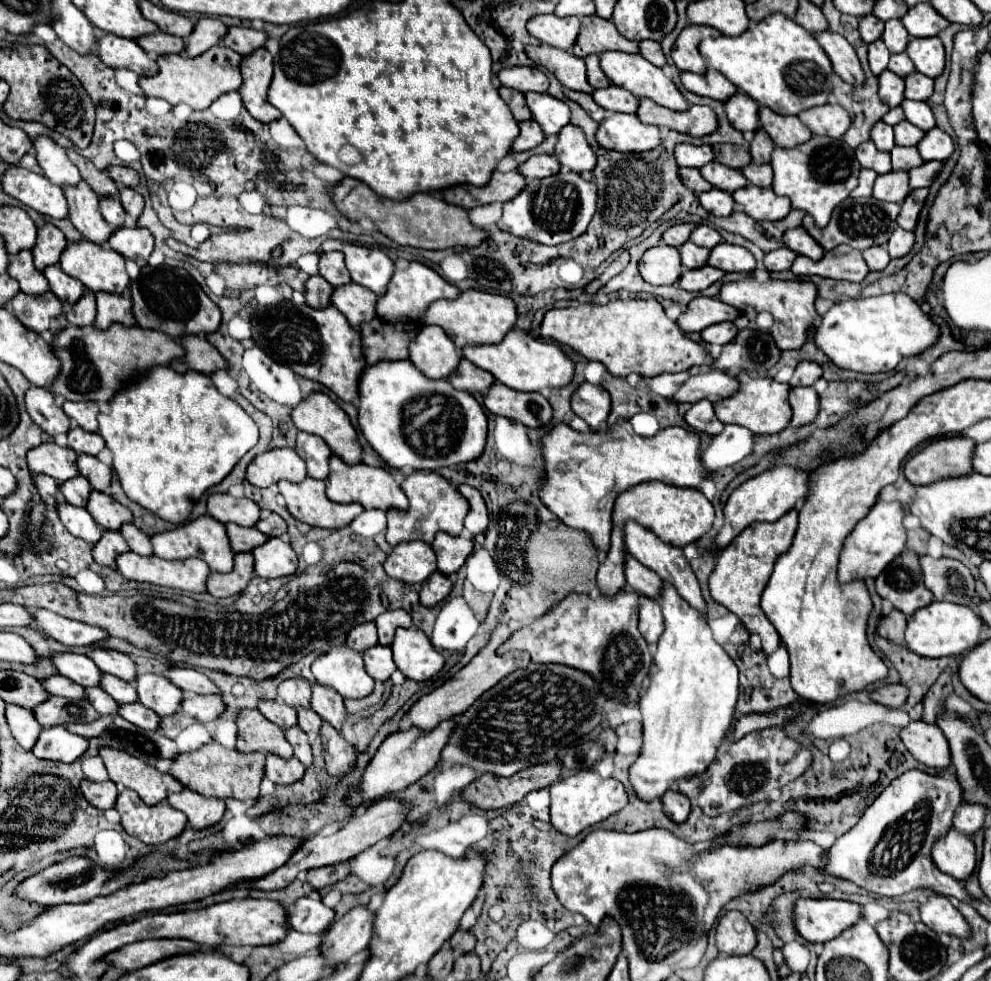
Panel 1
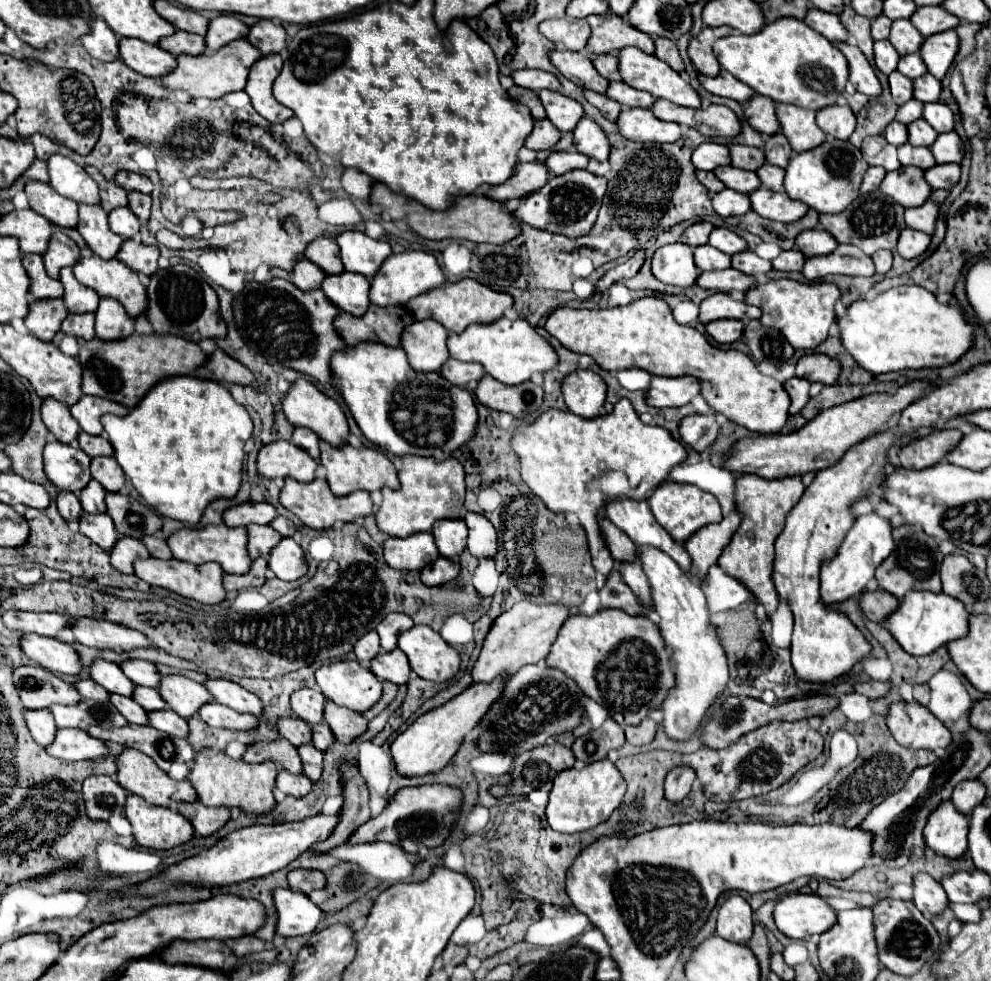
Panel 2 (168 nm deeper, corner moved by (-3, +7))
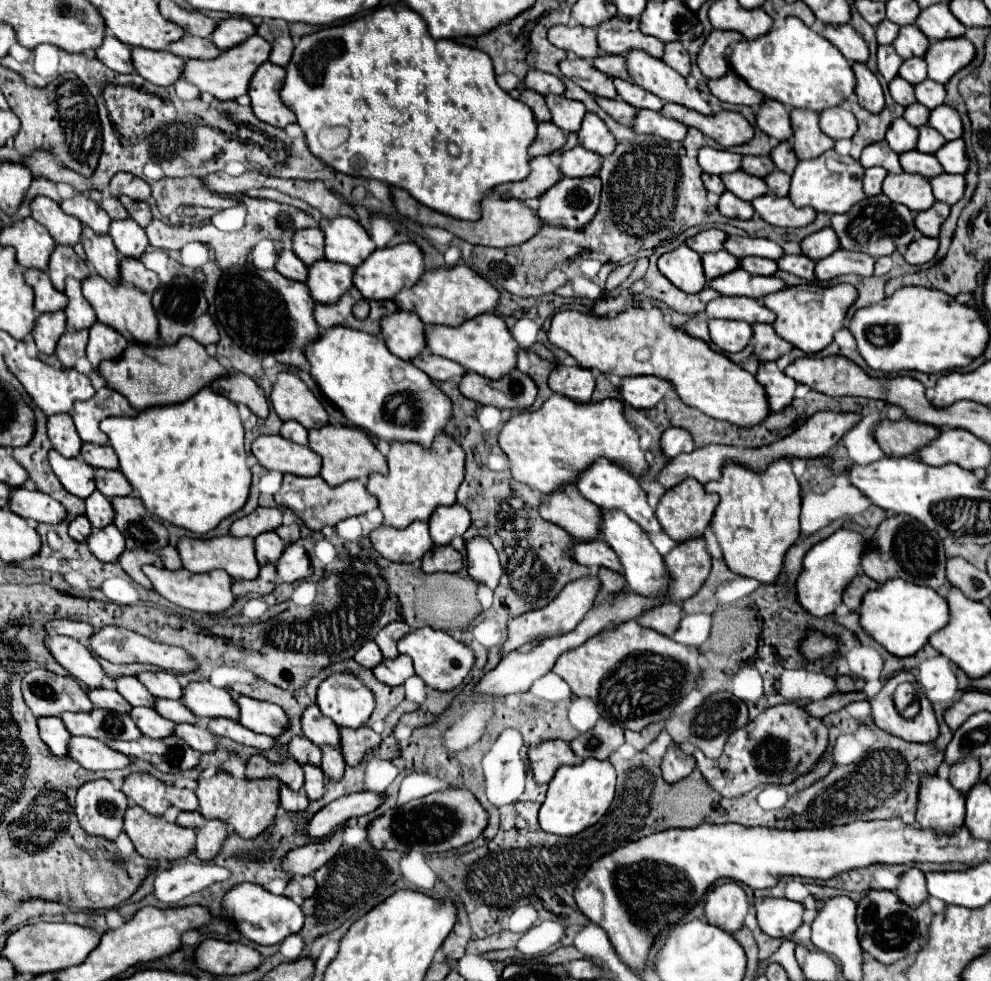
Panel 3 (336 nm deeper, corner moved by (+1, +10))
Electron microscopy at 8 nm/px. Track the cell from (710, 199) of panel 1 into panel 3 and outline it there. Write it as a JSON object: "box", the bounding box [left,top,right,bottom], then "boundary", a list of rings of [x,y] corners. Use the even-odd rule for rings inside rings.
{"box":[718,191,754,219],"boundary":[[[726,191],[720,201],[718,201],[718,209],[724,217],[736,217],[736,219],[752,219],[754,211],[752,205],[748,201],[738,199],[736,195],[732,195],[730,191]]]}

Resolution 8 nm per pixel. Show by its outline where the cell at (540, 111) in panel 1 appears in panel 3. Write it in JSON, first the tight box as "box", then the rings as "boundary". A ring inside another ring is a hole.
{"box":[546,95,586,133],"boundary":[[[546,95],[548,109],[552,113],[552,123],[556,123],[566,133],[578,133],[586,107],[580,101],[566,99],[564,95]]]}

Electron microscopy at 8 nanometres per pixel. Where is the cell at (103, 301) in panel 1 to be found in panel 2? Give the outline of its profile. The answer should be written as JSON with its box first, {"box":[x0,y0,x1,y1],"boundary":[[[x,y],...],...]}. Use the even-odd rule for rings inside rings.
{"box":[96,298,136,340],"boundary":[[[100,298],[96,310],[96,336],[100,340],[118,340],[134,332],[136,320],[114,298]]]}

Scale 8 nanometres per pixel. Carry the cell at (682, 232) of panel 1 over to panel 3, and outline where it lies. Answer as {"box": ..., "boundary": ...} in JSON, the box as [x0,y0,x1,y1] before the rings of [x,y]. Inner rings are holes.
{"box":[686,229,726,253],"boundary":[[[704,229],[700,231],[698,235],[690,237],[686,241],[686,245],[690,249],[694,249],[696,253],[716,253],[724,247],[724,241],[726,241],[726,233],[720,231],[720,229]]]}

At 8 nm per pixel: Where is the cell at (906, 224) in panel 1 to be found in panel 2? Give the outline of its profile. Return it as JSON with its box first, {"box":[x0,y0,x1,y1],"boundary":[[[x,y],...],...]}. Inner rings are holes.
{"box":[906,190,948,234],"boundary":[[[932,190],[932,194],[928,196],[928,202],[924,202],[924,206],[916,206],[916,208],[906,208],[906,224],[914,230],[932,234],[934,232],[934,222],[938,216],[938,208],[944,202],[944,198],[948,196],[946,190]]]}

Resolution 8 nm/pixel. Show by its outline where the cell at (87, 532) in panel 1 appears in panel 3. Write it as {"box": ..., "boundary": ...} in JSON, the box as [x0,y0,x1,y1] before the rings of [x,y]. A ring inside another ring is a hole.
{"box":[88,525,124,563],"boundary":[[[108,525],[106,529],[96,529],[88,537],[88,547],[90,551],[104,563],[114,563],[118,557],[124,553],[124,537],[116,529],[116,525]]]}

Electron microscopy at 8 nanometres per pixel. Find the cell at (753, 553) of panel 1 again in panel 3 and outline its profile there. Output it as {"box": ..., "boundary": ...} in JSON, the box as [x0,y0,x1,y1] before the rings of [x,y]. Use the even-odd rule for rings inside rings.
{"box":[706,459,800,585],"boundary":[[[776,459],[772,465],[768,465],[764,471],[752,471],[750,467],[744,467],[740,463],[724,463],[722,477],[716,481],[706,483],[706,491],[714,491],[720,495],[718,509],[712,517],[712,531],[718,537],[718,543],[722,547],[724,559],[728,567],[742,577],[752,577],[764,585],[774,583],[776,577],[782,571],[784,555],[792,547],[792,543],[800,537],[800,485],[792,473],[792,465],[788,459]]]}

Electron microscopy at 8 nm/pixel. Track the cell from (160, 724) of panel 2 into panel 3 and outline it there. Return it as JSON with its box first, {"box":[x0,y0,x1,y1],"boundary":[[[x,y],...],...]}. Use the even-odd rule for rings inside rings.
{"box":[176,723,218,753],"boundary":[[[180,723],[180,725],[176,725],[176,735],[180,739],[184,739],[198,753],[214,753],[218,749],[216,735],[212,731],[208,731],[208,729],[198,729],[194,725]]]}

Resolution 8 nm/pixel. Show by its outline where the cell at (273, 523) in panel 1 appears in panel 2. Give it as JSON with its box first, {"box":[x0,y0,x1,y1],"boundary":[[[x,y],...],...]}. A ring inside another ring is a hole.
{"box":[270,516,296,536],"boundary":[[[278,516],[276,520],[272,520],[270,526],[272,526],[274,530],[278,530],[282,536],[292,536],[292,534],[296,532],[294,524],[292,524],[288,518],[284,518],[284,516]]]}

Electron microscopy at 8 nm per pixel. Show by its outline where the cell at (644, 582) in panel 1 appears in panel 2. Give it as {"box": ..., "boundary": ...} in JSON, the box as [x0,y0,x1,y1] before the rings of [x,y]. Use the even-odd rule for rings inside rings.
{"box":[600,516,636,562],"boundary":[[[606,516],[600,518],[600,528],[610,548],[610,554],[616,562],[624,562],[624,558],[634,558],[636,562],[636,546],[630,542],[630,538],[620,528],[616,528]]]}

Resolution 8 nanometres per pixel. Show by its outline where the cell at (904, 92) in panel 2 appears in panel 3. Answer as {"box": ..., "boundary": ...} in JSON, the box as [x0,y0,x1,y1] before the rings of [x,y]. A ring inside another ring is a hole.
{"box":[890,77,916,107],"boundary":[[[896,77],[896,79],[890,83],[890,95],[892,95],[892,99],[894,99],[896,103],[900,103],[900,105],[904,105],[904,107],[908,107],[908,105],[912,105],[912,101],[916,101],[914,87],[912,87],[908,81],[900,79],[900,77]]]}

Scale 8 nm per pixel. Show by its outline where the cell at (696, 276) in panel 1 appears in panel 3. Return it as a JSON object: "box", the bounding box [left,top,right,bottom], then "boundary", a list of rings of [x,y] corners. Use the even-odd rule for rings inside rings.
{"box":[710,269,786,299],"boundary":[[[736,269],[728,275],[712,279],[710,287],[720,291],[722,295],[744,295],[752,299],[762,299],[770,293],[784,289],[786,283],[778,277],[758,277],[758,275],[750,275],[744,269]]]}

